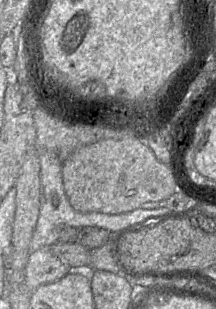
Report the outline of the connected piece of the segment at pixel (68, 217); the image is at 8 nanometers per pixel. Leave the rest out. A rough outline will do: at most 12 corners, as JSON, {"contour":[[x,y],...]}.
{"contour":[[39,154],[40,213],[30,253],[59,241],[60,226],[111,233],[149,215],[75,211],[65,194],[62,163]]}

